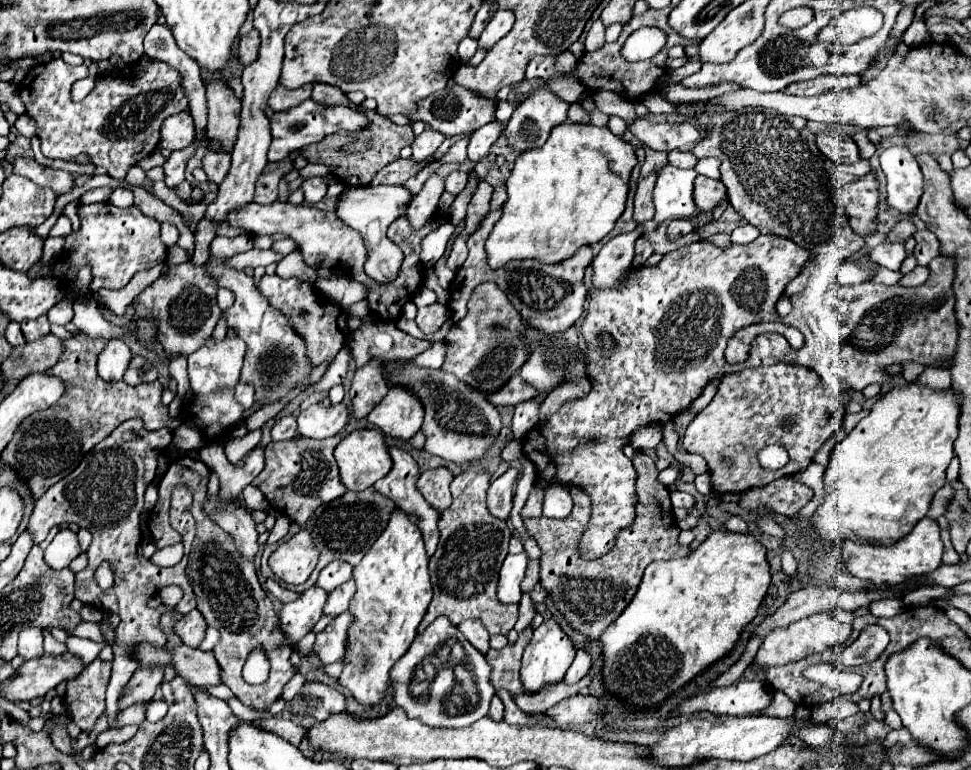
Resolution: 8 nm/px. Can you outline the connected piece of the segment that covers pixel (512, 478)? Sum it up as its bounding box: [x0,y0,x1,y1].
[487,468,519,518]

